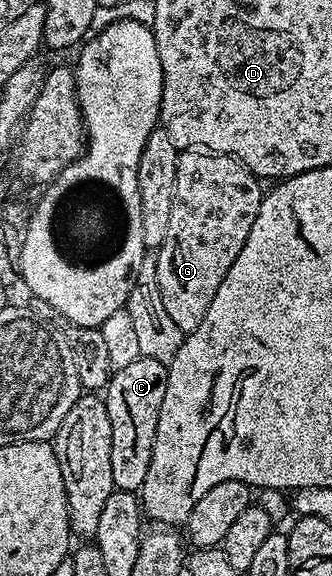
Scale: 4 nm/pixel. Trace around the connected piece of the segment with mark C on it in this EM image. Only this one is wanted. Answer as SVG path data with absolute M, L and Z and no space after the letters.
M142 355L125 369L115 370L107 384L105 399L109 426L113 426L113 482L120 492L138 493L145 482L145 474L149 474L157 418L161 414L161 402L165 402L166 385L167 365Z

